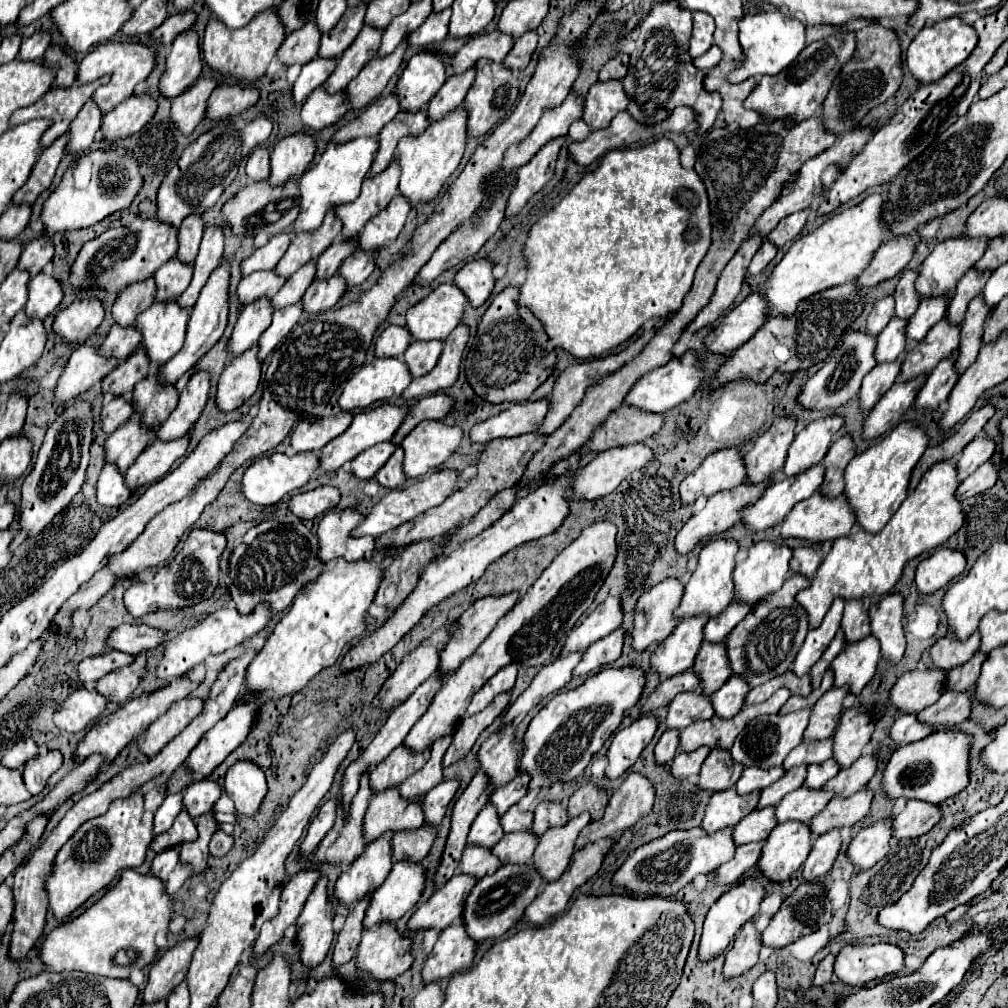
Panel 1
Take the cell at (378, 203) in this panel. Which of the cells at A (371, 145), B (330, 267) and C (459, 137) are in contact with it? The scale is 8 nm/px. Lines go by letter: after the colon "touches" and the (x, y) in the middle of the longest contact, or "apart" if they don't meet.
A: touches (354, 199)
B: touches (347, 240)
C: touches (399, 176)

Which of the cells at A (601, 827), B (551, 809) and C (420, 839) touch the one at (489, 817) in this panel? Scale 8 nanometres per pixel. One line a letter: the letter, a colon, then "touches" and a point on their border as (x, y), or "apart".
A: apart
B: apart
C: apart

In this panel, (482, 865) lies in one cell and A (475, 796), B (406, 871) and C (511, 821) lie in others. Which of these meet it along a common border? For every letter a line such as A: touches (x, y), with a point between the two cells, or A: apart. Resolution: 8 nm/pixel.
A: touches (460, 858)
B: apart
C: apart

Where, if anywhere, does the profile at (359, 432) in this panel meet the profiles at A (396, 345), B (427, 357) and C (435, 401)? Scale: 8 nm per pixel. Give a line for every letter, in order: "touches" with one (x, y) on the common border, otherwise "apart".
A: apart
B: apart
C: touches (401, 424)

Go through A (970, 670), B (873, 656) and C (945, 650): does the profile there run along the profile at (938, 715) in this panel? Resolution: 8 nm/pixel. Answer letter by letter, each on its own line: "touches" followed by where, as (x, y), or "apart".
A: touches (957, 692)
B: apart
C: apart

